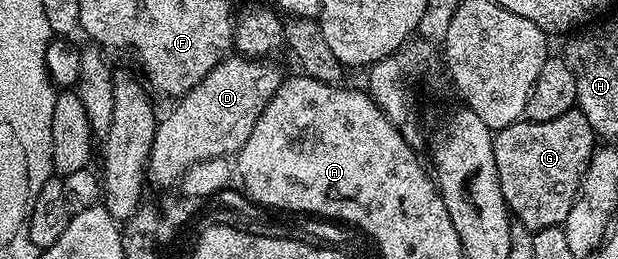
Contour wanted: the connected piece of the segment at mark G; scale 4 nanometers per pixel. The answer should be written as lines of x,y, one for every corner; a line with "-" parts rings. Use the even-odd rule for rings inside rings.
573,107
549,121
521,119
510,127
495,130
492,146
494,163
498,167
498,183
511,216
529,231
563,226
566,215
570,215
570,207
580,194
580,184
590,159
598,148
598,135
590,127
586,115

